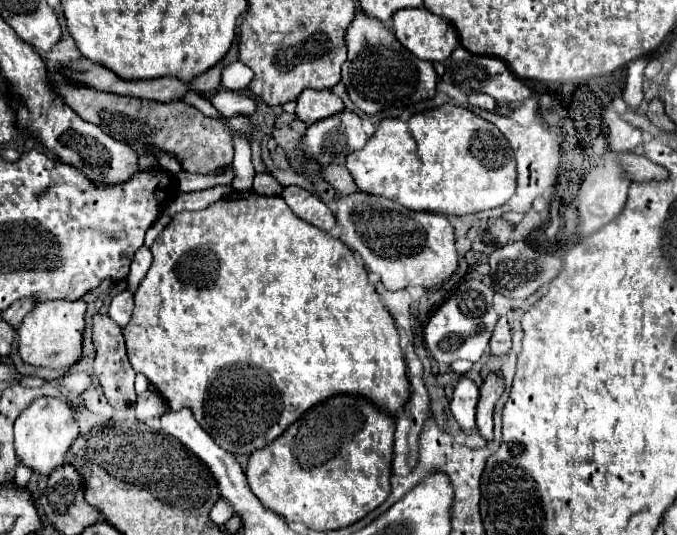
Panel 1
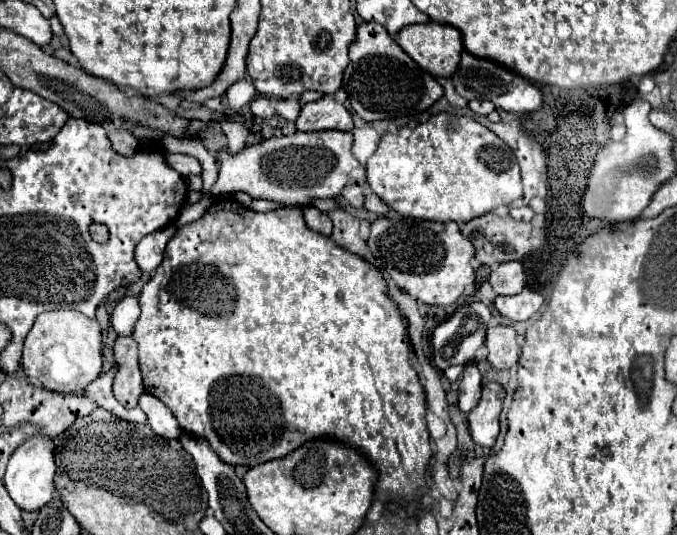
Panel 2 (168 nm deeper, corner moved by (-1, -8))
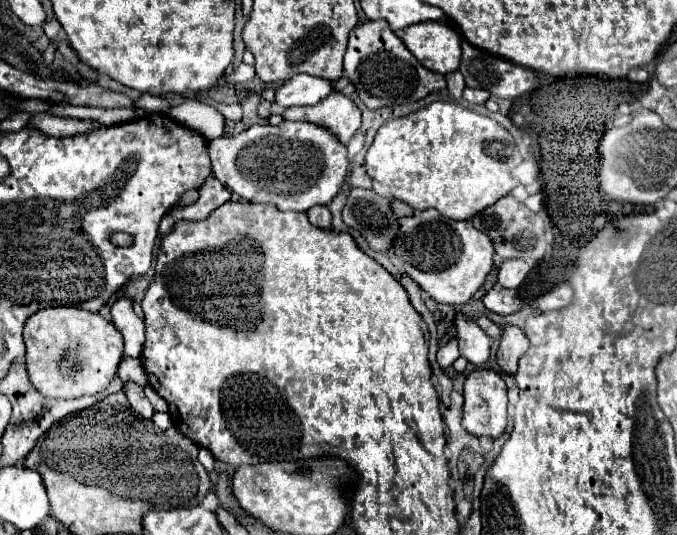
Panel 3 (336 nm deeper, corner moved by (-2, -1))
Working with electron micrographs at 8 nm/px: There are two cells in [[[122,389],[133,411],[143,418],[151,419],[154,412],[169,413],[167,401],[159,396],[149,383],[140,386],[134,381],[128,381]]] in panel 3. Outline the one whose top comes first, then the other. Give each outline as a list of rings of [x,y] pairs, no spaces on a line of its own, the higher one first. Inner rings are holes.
[[[128,381],[122,389],[133,411],[143,416],[143,418],[151,419],[154,408],[151,407],[150,400],[147,400],[143,386],[134,383],[134,381]]]
[[[149,383],[143,386],[143,390],[145,393],[145,396],[147,400],[150,400],[151,407],[154,408],[154,412],[168,412],[169,413],[169,408],[167,405],[167,401],[164,400],[151,386]]]

